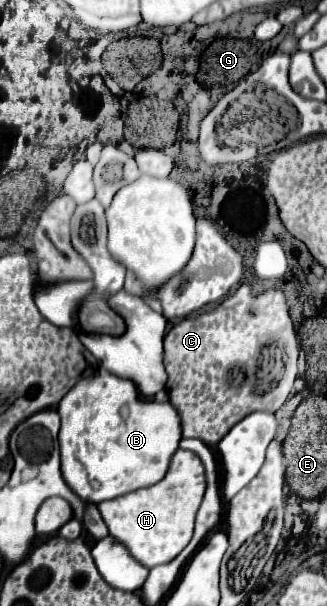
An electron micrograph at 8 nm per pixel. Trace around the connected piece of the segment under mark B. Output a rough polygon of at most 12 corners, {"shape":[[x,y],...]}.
{"shape":[[107,370],[59,402],[61,472],[87,502],[157,484],[171,402]]}

